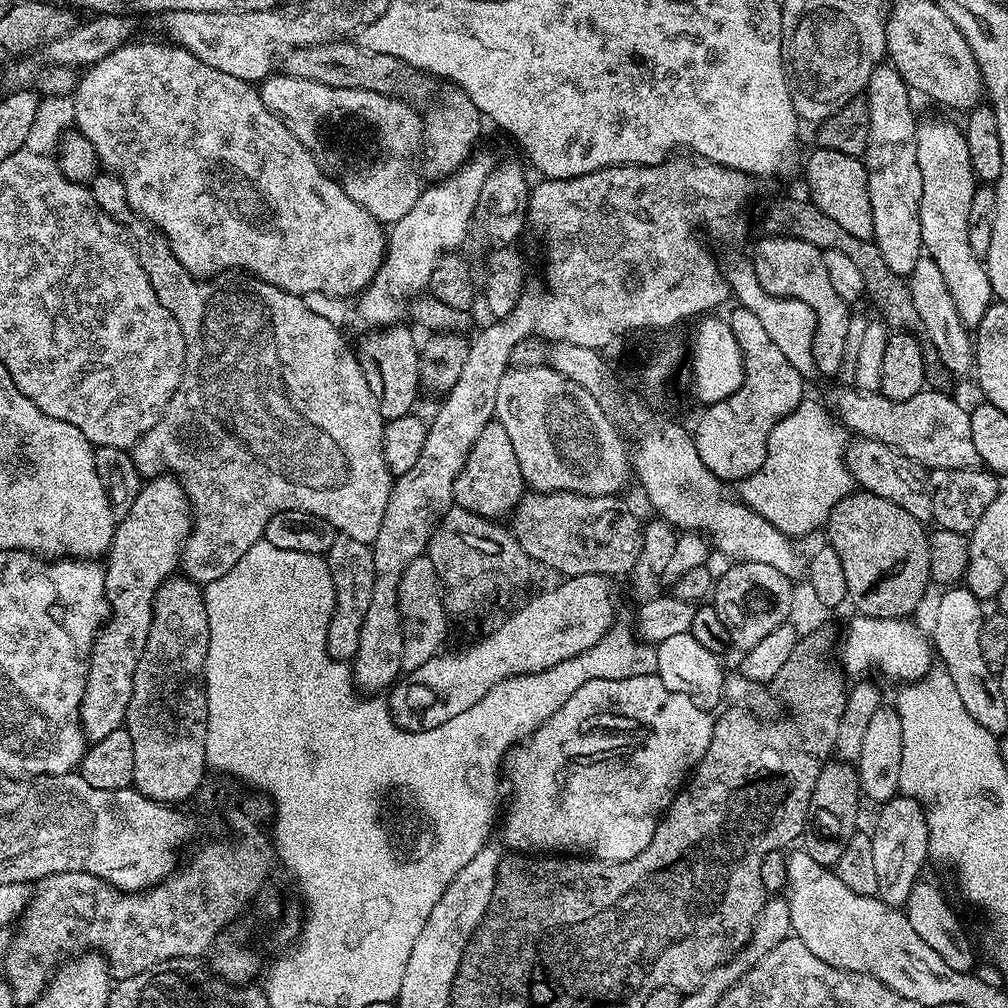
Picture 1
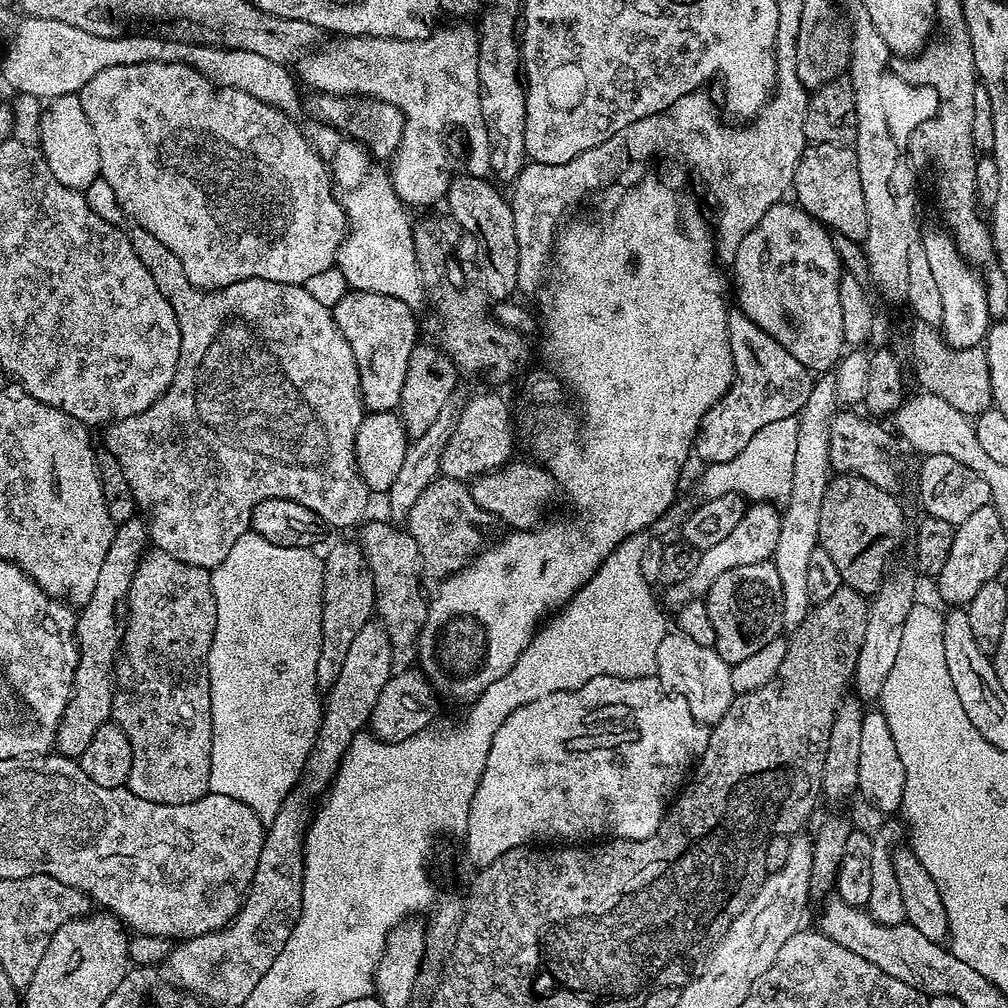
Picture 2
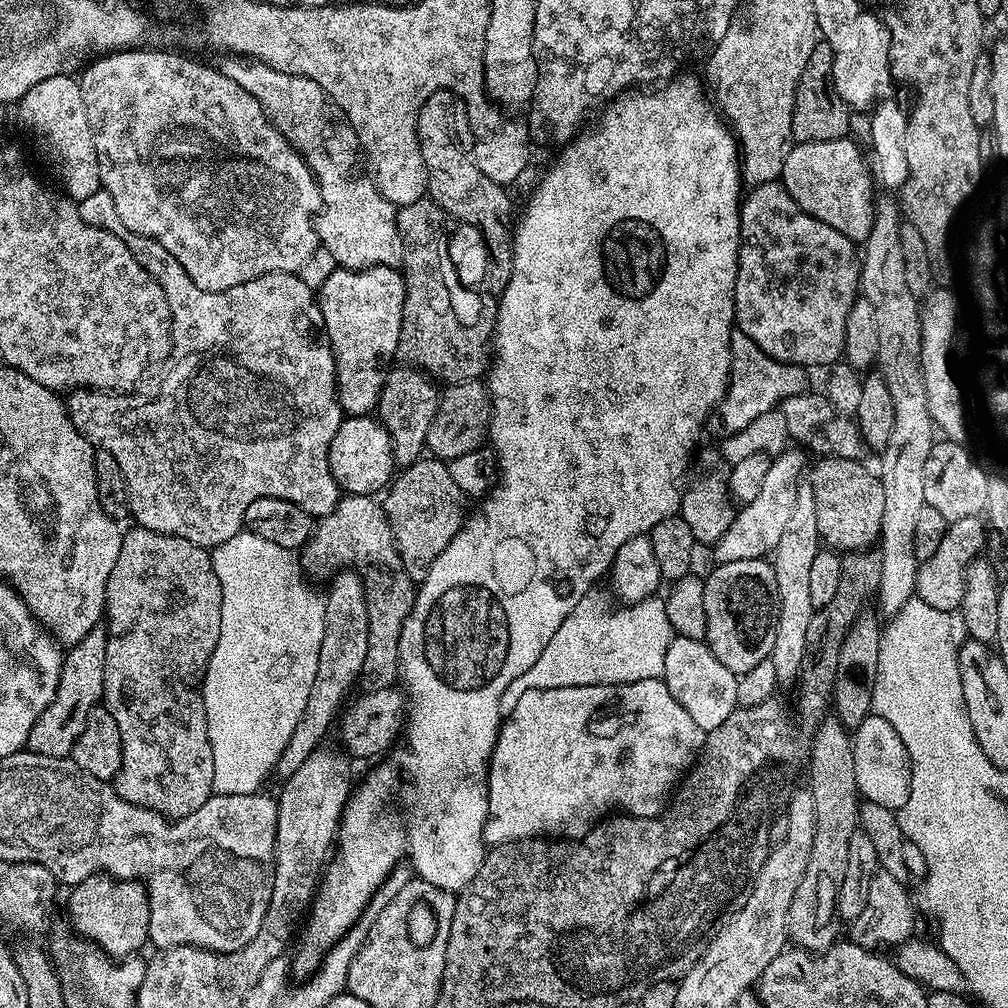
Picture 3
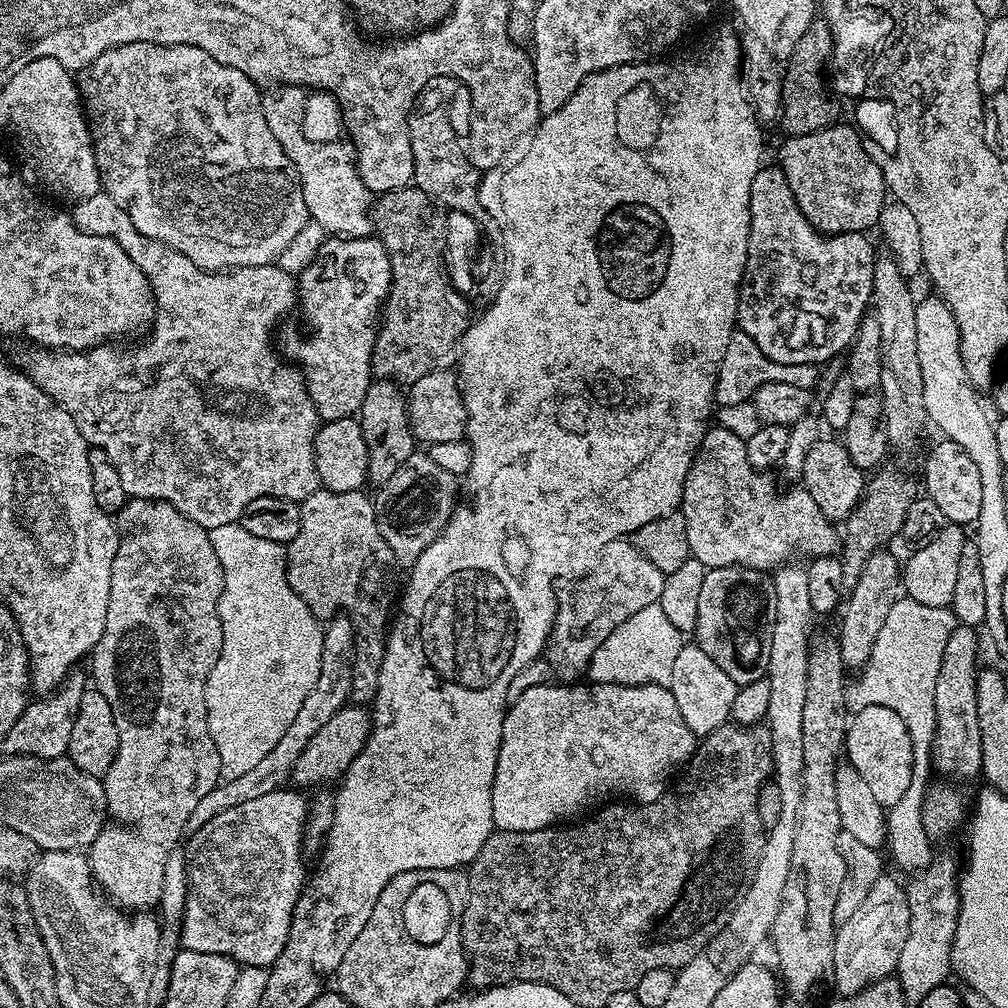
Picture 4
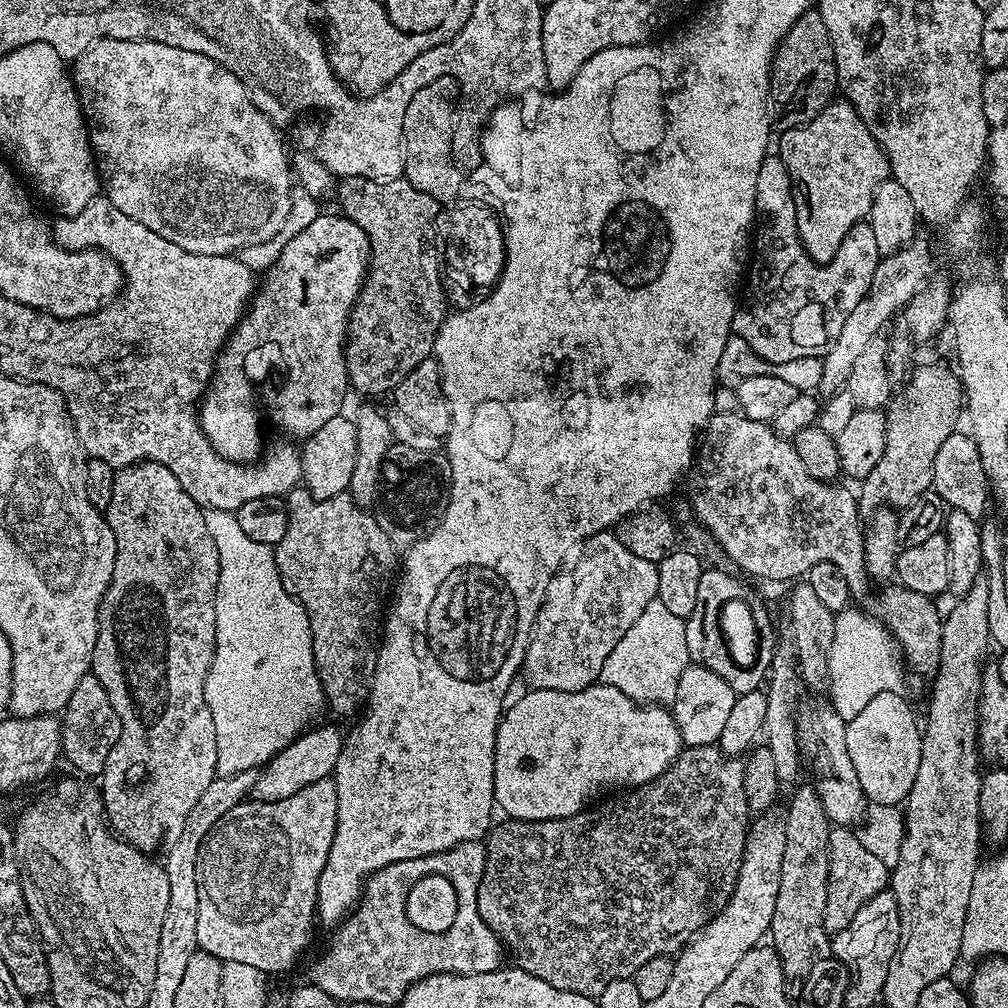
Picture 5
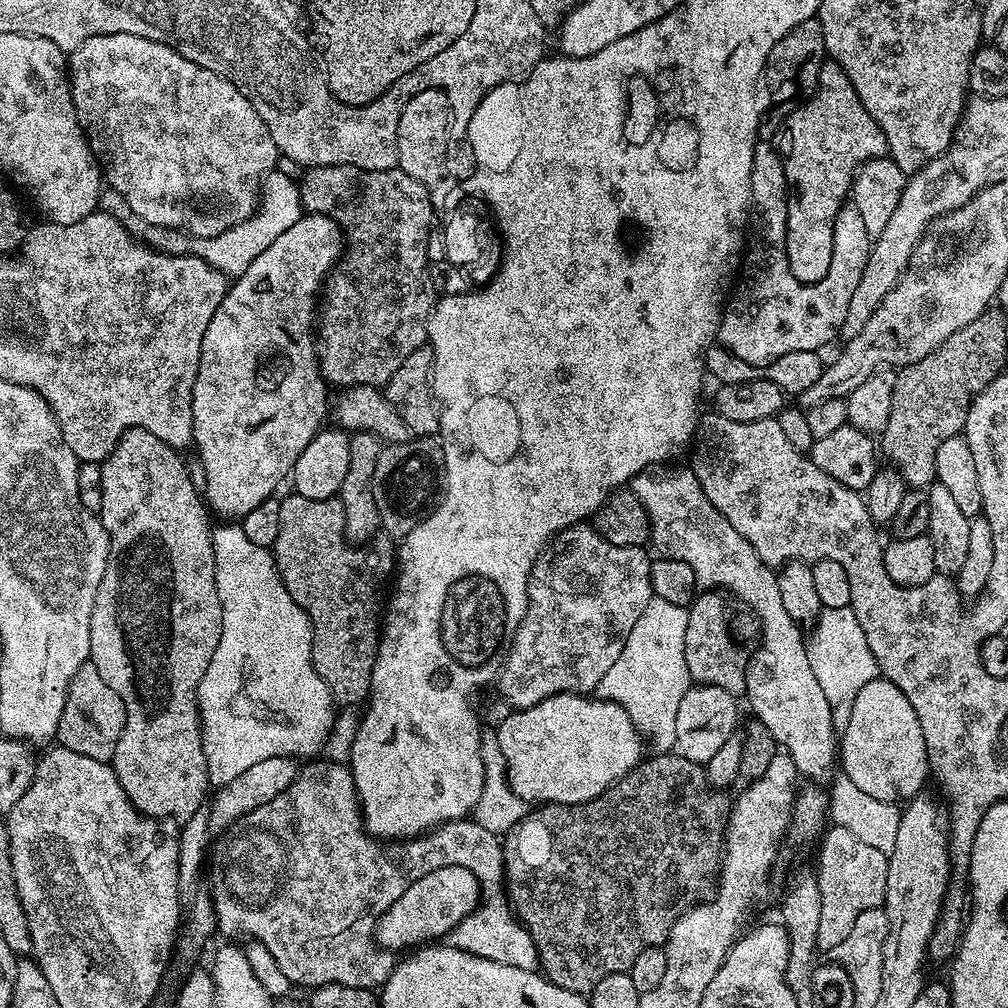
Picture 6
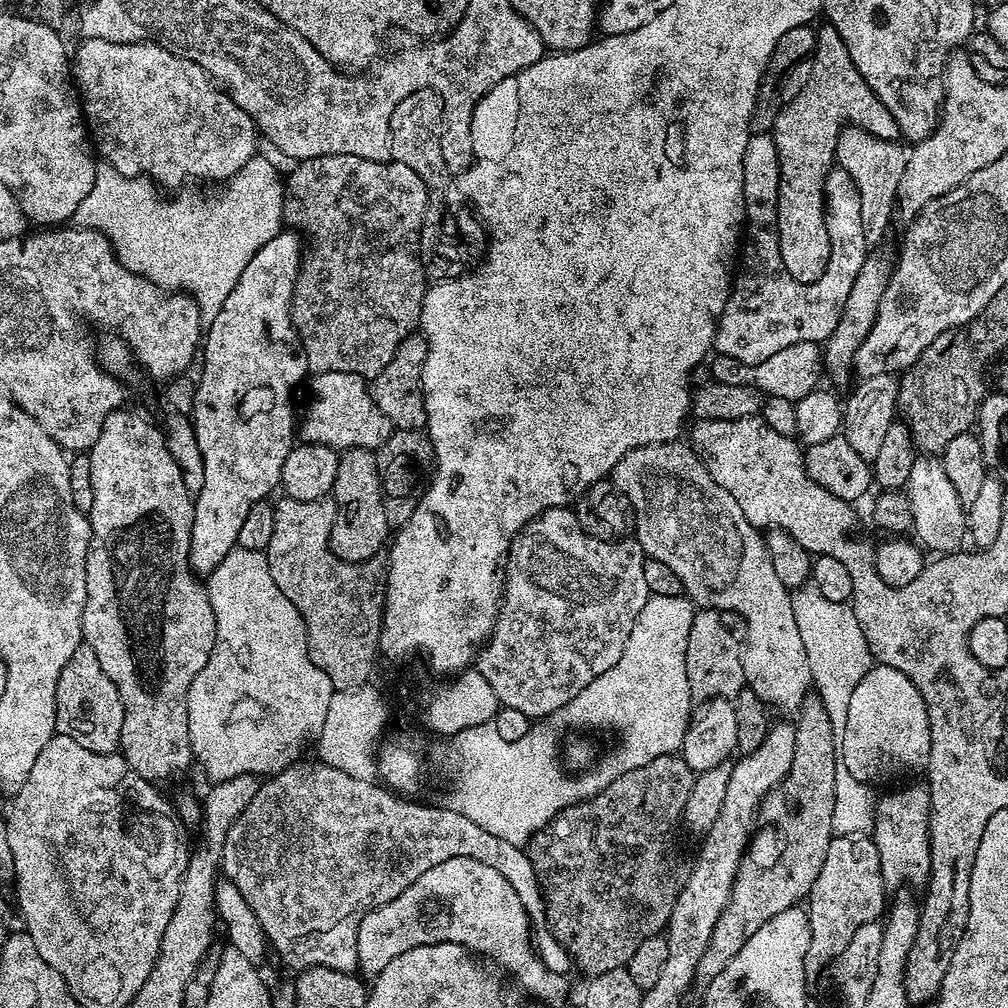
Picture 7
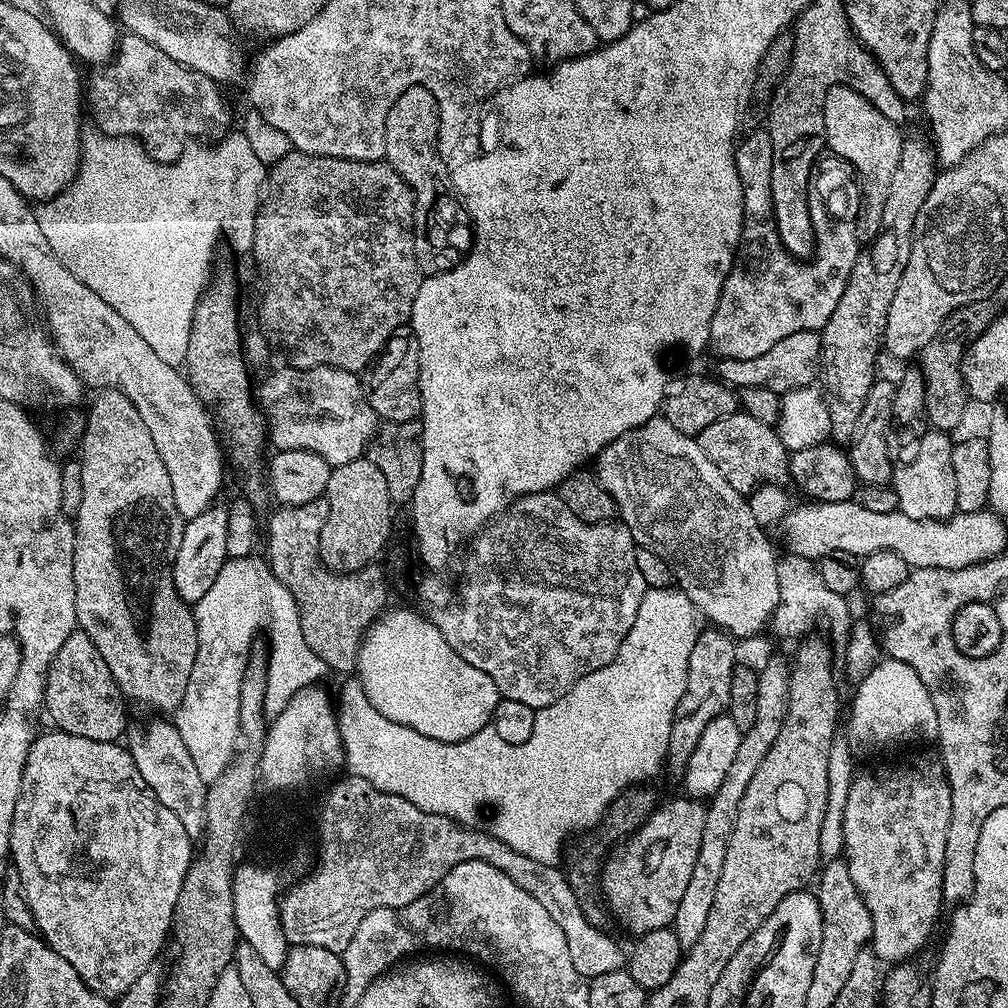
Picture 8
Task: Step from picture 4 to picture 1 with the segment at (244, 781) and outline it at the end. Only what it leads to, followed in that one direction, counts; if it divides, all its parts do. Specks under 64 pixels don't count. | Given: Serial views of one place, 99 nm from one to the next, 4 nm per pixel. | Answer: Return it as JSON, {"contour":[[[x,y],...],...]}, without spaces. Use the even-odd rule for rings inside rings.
{"contour":[[[337,535],[334,546],[326,554],[328,562],[328,579],[332,581],[336,591],[336,605],[330,618],[330,626],[326,630],[326,647],[335,660],[351,661],[358,650],[358,638],[362,622],[366,620],[366,610],[370,605],[370,594],[374,587],[374,558],[372,548],[362,542],[354,542],[354,538]]]}

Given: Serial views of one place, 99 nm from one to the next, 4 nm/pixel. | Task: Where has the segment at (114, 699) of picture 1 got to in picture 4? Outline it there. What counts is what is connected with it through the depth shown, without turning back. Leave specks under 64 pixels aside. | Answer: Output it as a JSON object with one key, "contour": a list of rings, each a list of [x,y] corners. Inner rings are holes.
{"contour":[[[76,670],[60,683],[54,694],[33,699],[24,707],[18,722],[10,726],[2,741],[3,751],[13,756],[33,756],[39,760],[64,756],[70,746],[70,730],[74,730],[74,718],[78,718],[78,706],[85,690],[84,676],[80,670]]]}

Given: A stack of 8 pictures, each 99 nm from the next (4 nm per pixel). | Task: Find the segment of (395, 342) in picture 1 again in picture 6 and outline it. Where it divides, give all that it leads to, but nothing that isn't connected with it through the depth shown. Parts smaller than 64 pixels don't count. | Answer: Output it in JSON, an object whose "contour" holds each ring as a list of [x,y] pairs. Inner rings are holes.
{"contour":[[[308,212],[290,226],[290,230],[282,230],[278,238],[246,270],[242,275],[235,277],[231,281],[228,293],[224,296],[214,310],[214,318],[210,318],[210,326],[206,326],[206,334],[202,334],[202,354],[198,358],[198,378],[194,378],[194,390],[192,391],[192,444],[196,452],[200,455],[200,464],[204,467],[204,484],[202,480],[202,496],[209,509],[216,512],[220,518],[242,518],[254,510],[262,502],[273,499],[277,495],[276,487],[280,483],[287,481],[292,475],[294,462],[298,462],[298,457],[306,446],[325,427],[327,418],[330,416],[330,400],[328,404],[328,391],[330,385],[320,373],[320,357],[316,354],[317,337],[314,335],[314,325],[318,320],[318,293],[323,289],[331,271],[340,263],[340,257],[344,255],[346,245],[344,242],[344,231],[333,222],[317,212]]]}

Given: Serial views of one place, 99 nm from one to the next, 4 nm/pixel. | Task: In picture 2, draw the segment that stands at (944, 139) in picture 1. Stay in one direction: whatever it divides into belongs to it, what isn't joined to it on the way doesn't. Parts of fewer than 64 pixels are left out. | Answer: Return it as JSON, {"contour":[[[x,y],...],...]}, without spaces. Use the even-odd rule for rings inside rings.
{"contour":[[[947,231],[932,232],[922,240],[926,259],[938,285],[938,298],[942,302],[942,318],[938,328],[945,343],[951,348],[966,348],[983,345],[988,335],[988,292],[985,283],[976,277],[977,269],[969,264],[956,249],[956,241]]]}

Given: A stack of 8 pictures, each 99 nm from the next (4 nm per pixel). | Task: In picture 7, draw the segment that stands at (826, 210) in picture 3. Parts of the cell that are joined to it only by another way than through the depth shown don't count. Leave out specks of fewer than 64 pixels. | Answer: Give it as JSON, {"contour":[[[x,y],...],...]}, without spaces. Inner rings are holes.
{"contour":[[[829,23],[816,33],[816,48],[812,51],[808,81],[792,101],[781,107],[770,133],[778,150],[780,163],[780,193],[776,207],[776,225],[780,239],[782,266],[803,284],[818,282],[830,258],[830,234],[824,225],[824,183],[834,167],[836,139],[845,126],[855,126],[883,140],[901,139],[894,114],[886,110],[880,99],[850,62],[838,30]]]}

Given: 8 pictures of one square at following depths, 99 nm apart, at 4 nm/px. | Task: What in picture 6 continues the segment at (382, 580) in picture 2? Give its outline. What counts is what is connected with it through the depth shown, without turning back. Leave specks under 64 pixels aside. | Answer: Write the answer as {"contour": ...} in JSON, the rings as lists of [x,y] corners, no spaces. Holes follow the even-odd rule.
{"contour":[[[289,494],[280,500],[280,521],[278,522],[278,538],[272,545],[270,551],[276,558],[276,569],[280,575],[281,582],[286,586],[290,598],[298,602],[298,606],[308,616],[308,621],[312,623],[312,660],[314,670],[324,679],[328,687],[332,690],[333,701],[340,706],[363,705],[367,701],[372,690],[372,671],[376,661],[376,651],[380,645],[380,633],[382,631],[382,597],[385,595],[384,583],[389,583],[390,577],[394,572],[394,548],[388,544],[380,544],[377,548],[372,546],[357,546],[349,541],[344,534],[344,504],[336,496],[331,496],[325,500],[315,500],[314,498],[302,498],[295,494]]]}

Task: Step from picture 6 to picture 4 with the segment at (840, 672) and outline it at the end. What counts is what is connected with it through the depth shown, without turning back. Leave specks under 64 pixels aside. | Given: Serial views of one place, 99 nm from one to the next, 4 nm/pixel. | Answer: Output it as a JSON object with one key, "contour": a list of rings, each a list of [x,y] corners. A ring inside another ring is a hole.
{"contour":[[[901,598],[894,602],[890,614],[878,636],[874,638],[872,653],[868,655],[859,669],[856,681],[847,685],[847,707],[859,710],[866,706],[886,706],[906,722],[910,730],[910,742],[914,750],[914,766],[910,790],[893,808],[887,809],[888,839],[886,846],[892,850],[892,860],[900,864],[904,852],[912,852],[904,860],[911,870],[920,870],[933,859],[934,852],[928,849],[930,834],[924,828],[924,797],[929,787],[928,772],[932,767],[932,743],[936,733],[936,715],[934,714],[934,688],[938,682],[938,672],[942,670],[942,656],[946,654],[946,642],[950,634],[958,627],[958,621],[951,607],[922,606]]]}

